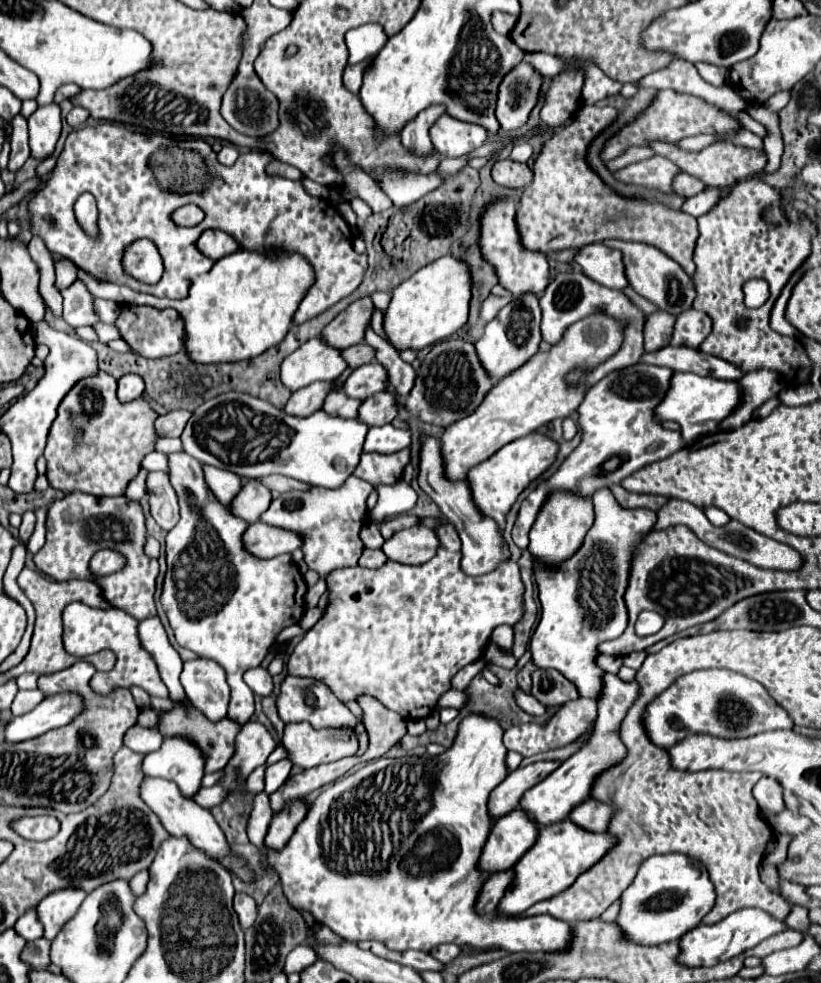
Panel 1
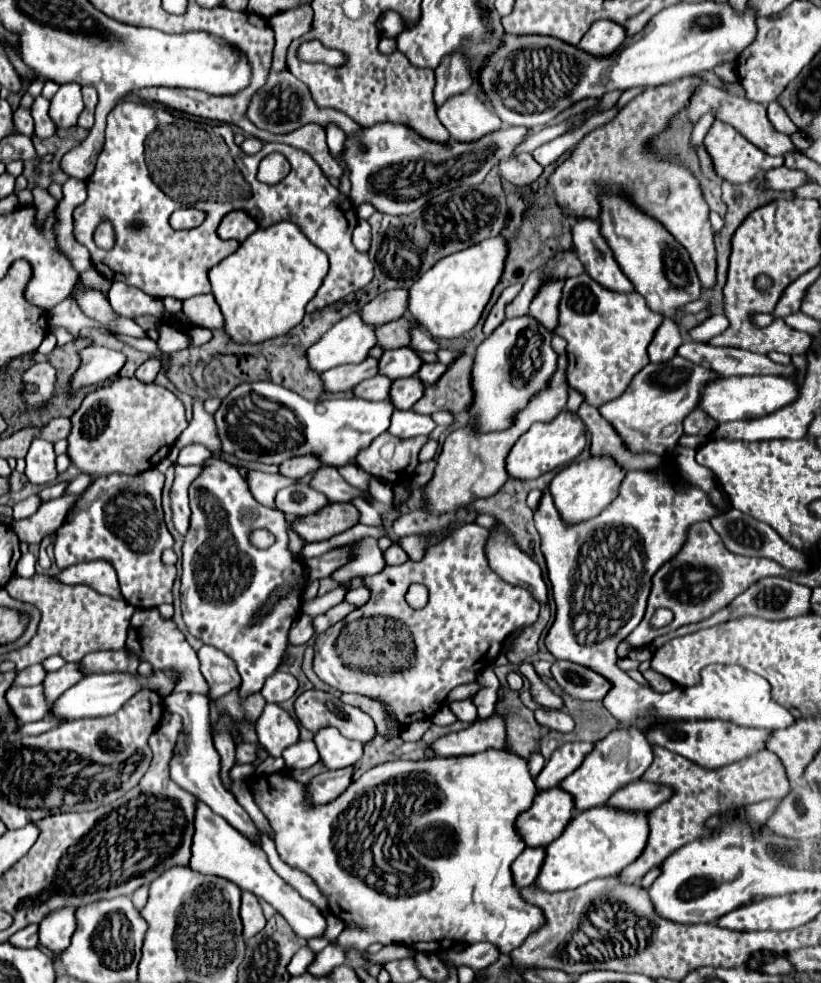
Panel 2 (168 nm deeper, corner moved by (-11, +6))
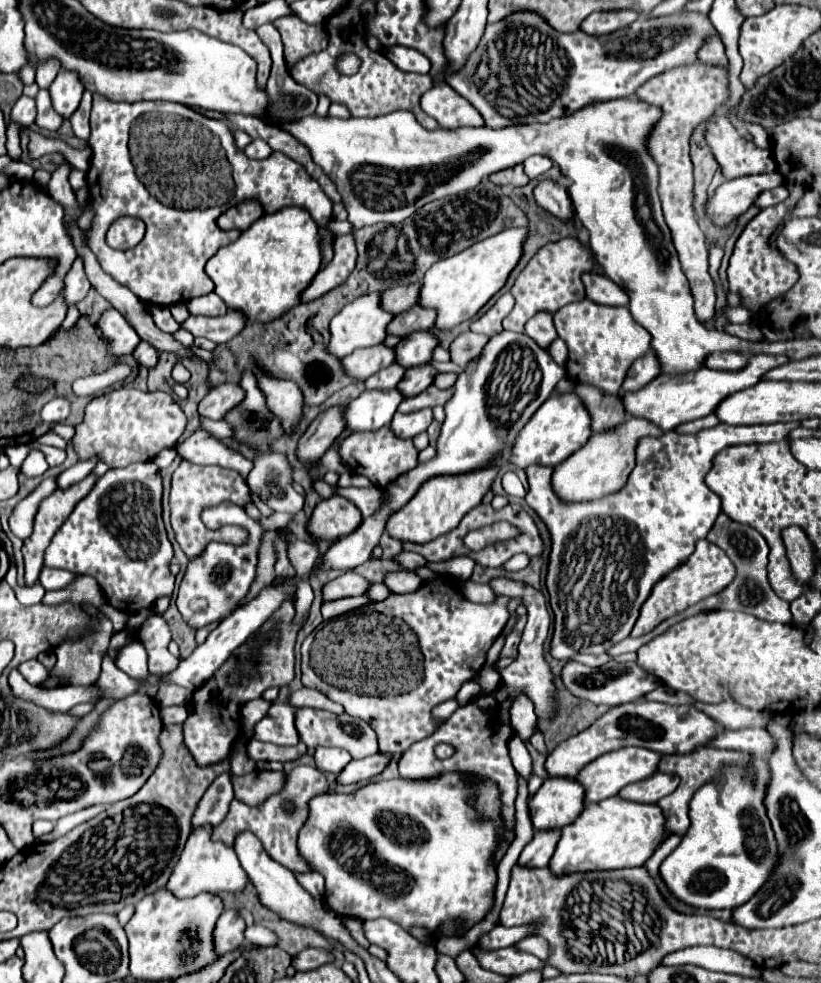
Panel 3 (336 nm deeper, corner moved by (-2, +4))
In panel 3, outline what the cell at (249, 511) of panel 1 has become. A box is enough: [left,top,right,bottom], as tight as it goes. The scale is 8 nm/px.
[297,406,345,462]

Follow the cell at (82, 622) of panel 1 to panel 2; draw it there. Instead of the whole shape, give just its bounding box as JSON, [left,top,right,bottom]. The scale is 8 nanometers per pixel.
[126,608,208,692]

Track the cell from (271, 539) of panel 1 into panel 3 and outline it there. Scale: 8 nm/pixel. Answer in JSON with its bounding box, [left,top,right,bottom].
[309,496,363,540]

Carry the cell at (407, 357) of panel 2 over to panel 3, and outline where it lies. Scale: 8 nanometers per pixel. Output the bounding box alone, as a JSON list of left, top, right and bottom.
[395,330,439,368]

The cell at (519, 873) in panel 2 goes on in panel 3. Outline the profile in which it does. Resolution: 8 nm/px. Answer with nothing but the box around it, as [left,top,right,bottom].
[519,830,561,868]

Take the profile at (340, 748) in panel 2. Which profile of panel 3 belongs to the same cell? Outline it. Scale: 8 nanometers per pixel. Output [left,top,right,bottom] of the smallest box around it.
[315,748,353,774]

